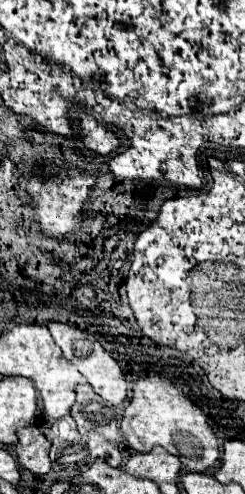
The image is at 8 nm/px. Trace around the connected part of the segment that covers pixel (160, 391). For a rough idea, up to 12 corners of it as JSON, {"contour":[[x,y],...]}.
{"contour":[[162,375],[120,419],[128,447],[160,445],[188,471],[218,463],[206,415]]}

